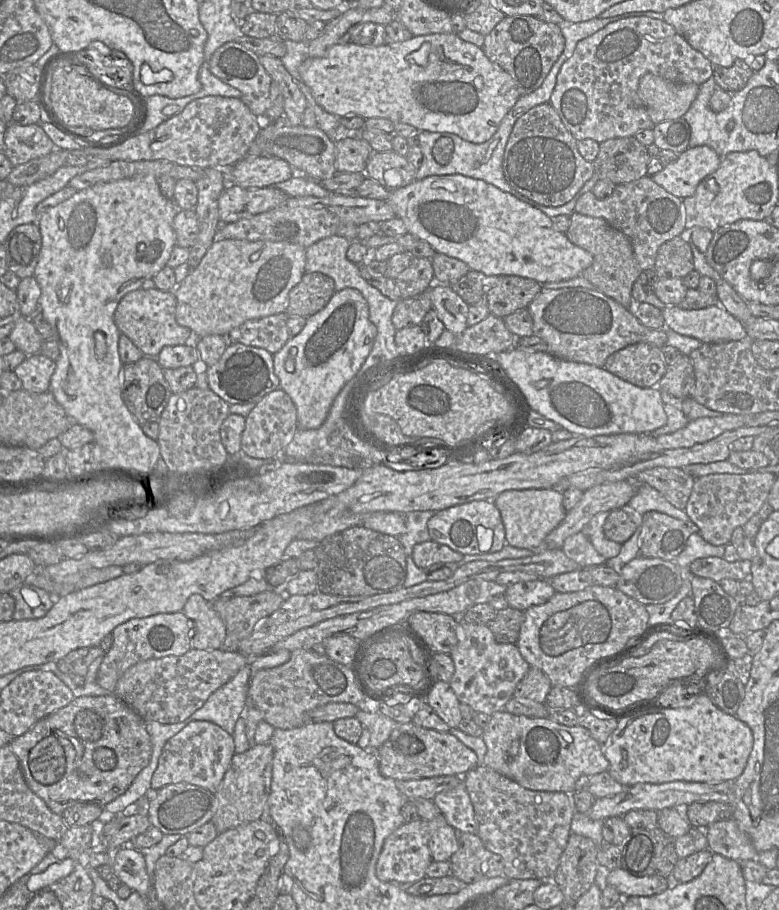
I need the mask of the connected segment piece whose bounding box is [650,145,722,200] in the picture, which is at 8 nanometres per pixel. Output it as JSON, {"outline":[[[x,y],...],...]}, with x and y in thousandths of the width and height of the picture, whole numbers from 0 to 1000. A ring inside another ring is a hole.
{"outline":[[[910,160],[884,162],[868,177],[834,195],[856,211],[877,220],[891,214],[897,201],[922,186],[926,176]]]}

